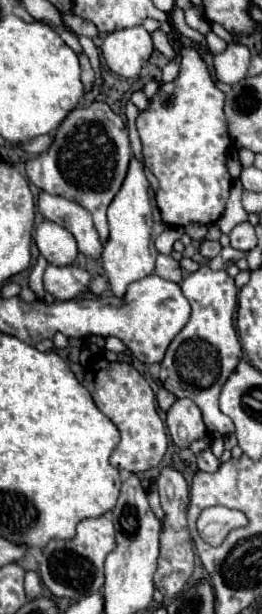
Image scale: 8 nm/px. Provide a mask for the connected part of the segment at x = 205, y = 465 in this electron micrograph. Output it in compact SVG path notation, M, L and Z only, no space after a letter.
M203 449L203 451L197 455L197 467L199 467L201 471L213 473L213 471L219 467L219 459L211 453L211 449Z

